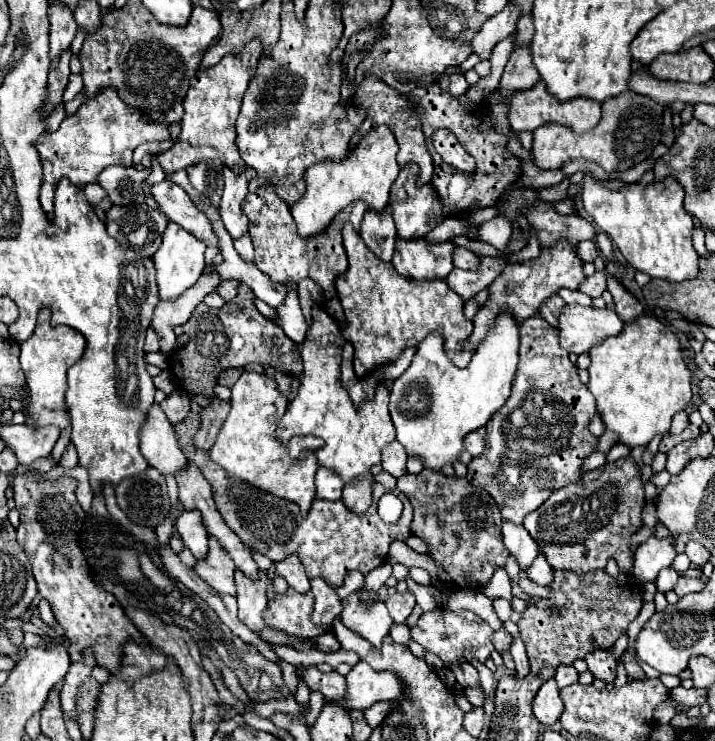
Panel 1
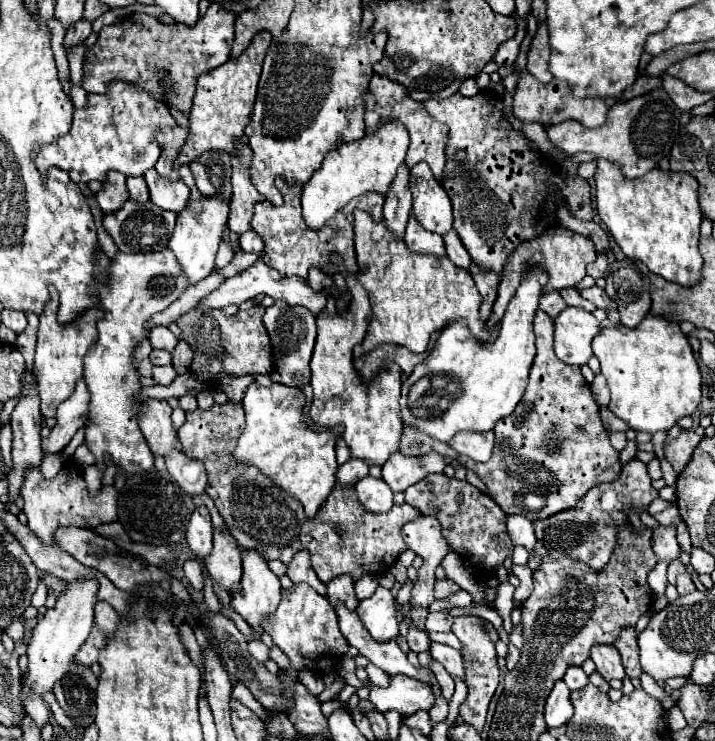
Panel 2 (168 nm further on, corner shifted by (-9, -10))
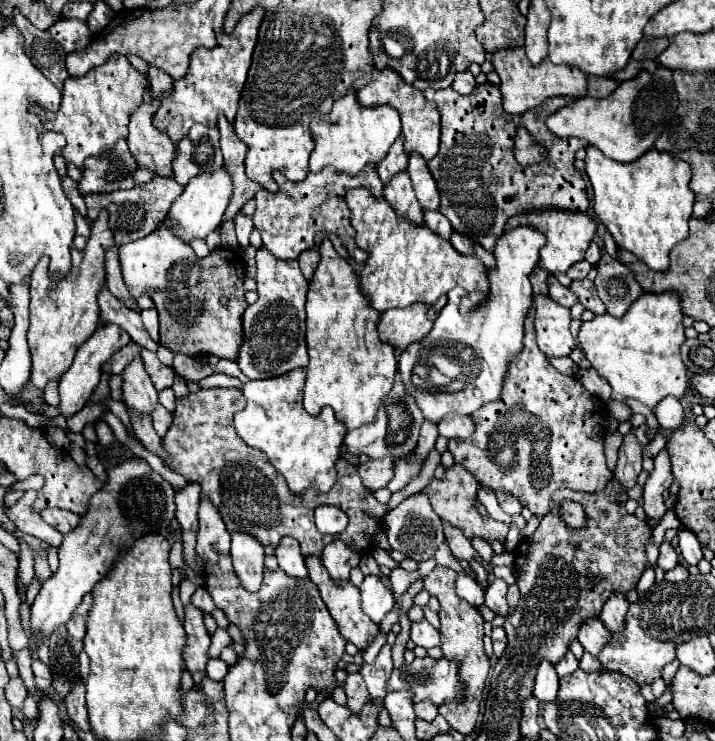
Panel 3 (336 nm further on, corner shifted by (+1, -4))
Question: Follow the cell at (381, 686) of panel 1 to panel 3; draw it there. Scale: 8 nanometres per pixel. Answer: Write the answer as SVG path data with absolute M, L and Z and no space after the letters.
M414 659L412 665L394 669L386 691L412 691L412 701L432 701L434 705L440 705L444 701L456 701L462 697L460 681L458 681L458 671L454 661L442 659Z

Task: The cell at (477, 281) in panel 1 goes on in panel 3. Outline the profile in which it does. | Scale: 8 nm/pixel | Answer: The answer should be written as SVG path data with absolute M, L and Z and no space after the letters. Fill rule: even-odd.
M490 83L476 85L470 95L460 95L460 93L456 93L452 87L448 87L448 89L440 89L440 91L426 89L426 91L424 91L424 97L426 97L426 99L432 99L432 101L436 103L438 113L440 113L440 117L442 117L442 141L440 141L440 151L438 151L438 155L436 155L432 161L428 161L428 169L430 169L430 173L432 173L434 181L436 181L436 185L438 185L438 191L440 191L440 201L442 201L442 203L440 203L440 213L448 217L448 221L450 221L452 227L454 227L454 231L466 235L466 237L472 239L474 243L482 245L486 251L494 251L494 245L496 245L498 237L502 235L502 229L504 229L506 221L508 221L510 217L514 217L514 215L530 213L530 211L534 211L534 209L560 209L560 211L576 211L576 213L584 213L584 211L588 209L586 183L584 183L582 175L574 169L574 153L576 153L580 147L588 147L588 143L584 143L582 139L560 139L560 137L556 137L552 131L548 131L548 127L544 125L544 119L548 119L554 111L558 111L560 107L572 103L570 97L550 97L548 101L544 101L544 105L540 105L540 109L532 109L532 113L526 113L526 125L520 123L518 117L508 117L508 113L504 113L504 109L502 109L502 99L500 99L500 91L498 91L498 87L494 87L494 85L490 85ZM518 125L524 125L524 127L528 129L528 133L534 137L534 141L538 141L538 143L542 141L542 147L546 147L546 159L544 159L544 161L534 163L534 165L520 165L520 163L516 161L516 157L514 157L514 137L516 137Z

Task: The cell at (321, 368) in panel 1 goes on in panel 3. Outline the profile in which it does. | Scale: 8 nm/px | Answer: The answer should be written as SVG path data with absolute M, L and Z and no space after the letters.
M324 239L320 245L320 263L314 271L314 279L310 281L308 299L306 299L306 343L308 343L308 367L306 367L306 387L304 387L304 409L310 415L318 415L322 407L332 407L336 419L346 425L346 431L356 429L360 425L370 425L378 413L380 399L384 399L396 375L396 355L388 343L382 343L376 331L376 323L380 313L368 307L368 299L360 293L358 277L332 247L330 239Z

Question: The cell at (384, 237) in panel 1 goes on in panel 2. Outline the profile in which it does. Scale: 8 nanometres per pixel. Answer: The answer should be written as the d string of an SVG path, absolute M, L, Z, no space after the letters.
M402 163L402 167L398 167L396 171L396 177L390 185L390 193L386 195L386 203L384 203L384 221L388 229L394 231L398 237L404 235L406 221L412 209L412 195L410 195L408 181L410 181L410 167Z

